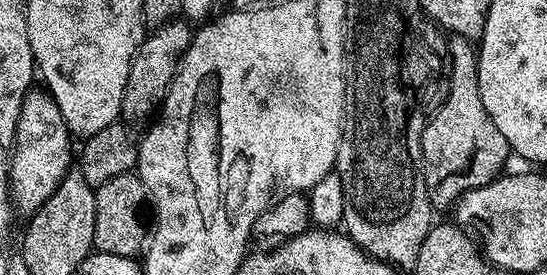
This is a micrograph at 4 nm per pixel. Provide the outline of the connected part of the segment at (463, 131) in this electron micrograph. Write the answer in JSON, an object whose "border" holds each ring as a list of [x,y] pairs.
{"border":[[[452,38],[447,43],[447,55],[451,59],[449,91],[445,101],[436,107],[423,124],[421,149],[425,185],[436,212],[454,208],[467,190],[485,186],[498,179],[507,163],[509,148],[501,129],[493,125],[485,101],[481,101],[479,88],[479,53],[470,39]]]}

